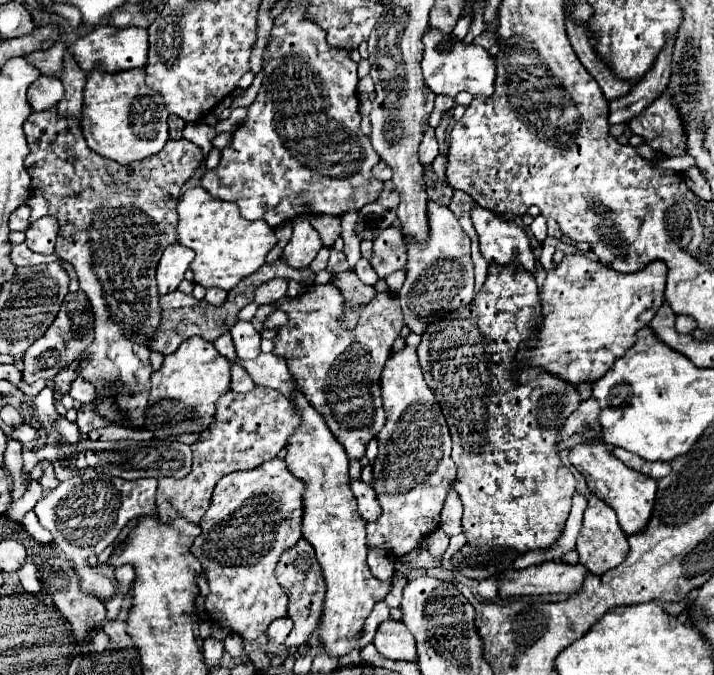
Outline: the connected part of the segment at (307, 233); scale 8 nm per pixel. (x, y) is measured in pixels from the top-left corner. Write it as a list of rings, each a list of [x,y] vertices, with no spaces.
[[[308,215],[294,217],[292,227],[294,227],[292,239],[284,247],[280,259],[286,259],[286,263],[290,263],[290,267],[294,269],[302,269],[312,263],[318,249],[322,247],[322,241],[318,237],[318,231],[310,225]]]

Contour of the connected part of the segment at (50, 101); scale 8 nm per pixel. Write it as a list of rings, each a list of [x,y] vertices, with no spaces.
[[[40,75],[30,87],[28,87],[28,101],[34,111],[44,111],[56,105],[64,95],[64,85],[56,77],[44,77]]]

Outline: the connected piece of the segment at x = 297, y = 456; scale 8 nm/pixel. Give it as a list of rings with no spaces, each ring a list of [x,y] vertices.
[[[298,395],[294,407],[302,415],[302,425],[288,439],[286,463],[290,471],[306,483],[302,535],[314,547],[326,581],[326,597],[318,625],[318,637],[330,657],[344,657],[352,649],[358,649],[364,621],[370,615],[374,603],[386,597],[390,581],[378,581],[368,569],[368,545],[364,529],[366,521],[358,515],[356,501],[348,487],[350,477],[346,451],[342,451],[338,439],[330,435],[322,415],[318,415],[318,411],[302,395]]]

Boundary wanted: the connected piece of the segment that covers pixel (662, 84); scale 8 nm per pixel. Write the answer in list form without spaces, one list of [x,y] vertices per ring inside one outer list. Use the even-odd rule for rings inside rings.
[[[674,39],[670,41],[670,45],[658,55],[652,71],[634,85],[634,89],[626,95],[620,97],[616,101],[610,101],[610,113],[608,113],[608,123],[626,123],[632,117],[636,117],[642,109],[646,109],[652,99],[656,99],[668,85],[670,79],[670,57],[672,57],[672,45]]]

